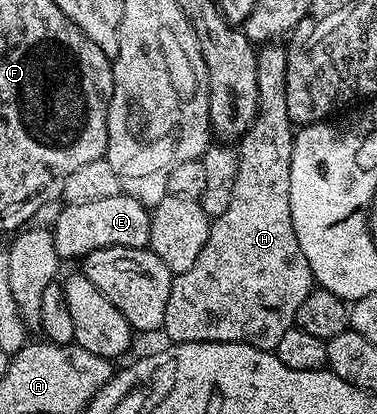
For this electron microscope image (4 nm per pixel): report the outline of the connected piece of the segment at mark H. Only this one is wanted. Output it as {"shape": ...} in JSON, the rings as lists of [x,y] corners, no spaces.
{"shape":[[[280,42],[264,44],[257,51],[257,76],[257,116],[236,148],[239,173],[235,177],[231,205],[210,222],[209,240],[199,257],[195,257],[195,265],[182,275],[173,276],[163,328],[170,344],[246,343],[260,351],[276,352],[283,333],[294,326],[299,305],[315,289],[311,265],[307,265],[307,257],[299,249],[299,237],[295,237],[295,225],[291,221],[291,149],[295,125],[287,113],[287,50]]]}

